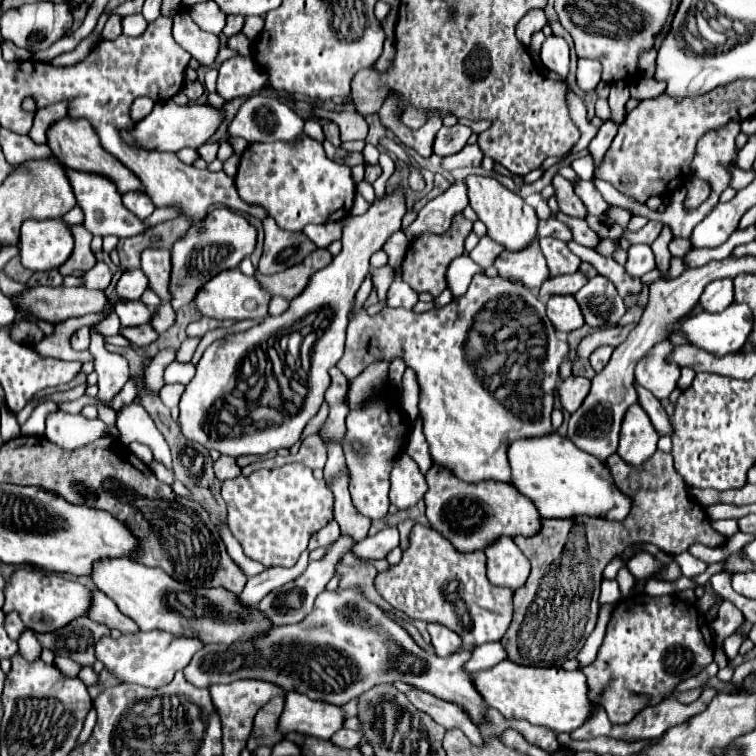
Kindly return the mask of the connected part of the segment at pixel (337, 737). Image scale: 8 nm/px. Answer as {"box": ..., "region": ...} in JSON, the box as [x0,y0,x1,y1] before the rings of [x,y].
{"box":[331,729,361,749],"region":[[[341,729],[339,733],[335,733],[331,737],[331,743],[335,743],[337,747],[345,747],[345,749],[353,749],[357,747],[361,741],[361,733],[351,731],[351,729]]]}

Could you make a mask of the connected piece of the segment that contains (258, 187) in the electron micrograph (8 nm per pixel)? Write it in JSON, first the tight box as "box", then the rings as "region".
{"box":[235,135,355,231],"region":[[[303,135],[299,143],[253,143],[241,155],[239,171],[235,175],[235,185],[239,197],[245,203],[257,203],[267,209],[267,213],[277,221],[277,227],[285,231],[303,231],[309,223],[331,223],[341,221],[349,215],[355,198],[355,181],[351,177],[351,167],[327,159],[321,143]]]}

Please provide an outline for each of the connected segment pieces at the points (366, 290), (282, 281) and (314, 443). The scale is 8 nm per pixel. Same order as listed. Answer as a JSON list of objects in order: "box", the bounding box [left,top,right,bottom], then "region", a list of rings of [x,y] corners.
[{"box":[354,273,373,309],"region":[[[369,273],[365,278],[365,281],[363,281],[359,291],[356,293],[354,306],[355,309],[362,308],[364,302],[366,301],[372,290],[372,287],[373,287],[372,276]]]},{"box":[255,249,331,301],"region":[[[317,249],[305,261],[301,261],[295,267],[289,267],[283,273],[275,273],[275,275],[255,275],[255,279],[259,281],[259,285],[267,293],[281,295],[287,301],[291,301],[291,299],[295,299],[299,295],[299,291],[303,291],[303,287],[307,285],[309,277],[315,271],[319,271],[321,267],[325,267],[329,261],[331,261],[331,253],[327,249]]]},{"box":[243,433,327,475],"region":[[[315,433],[315,435],[309,435],[309,437],[303,439],[303,443],[301,443],[301,447],[295,455],[287,455],[287,457],[277,455],[273,459],[251,463],[251,465],[243,467],[243,475],[249,475],[249,473],[253,473],[257,469],[263,469],[263,467],[281,467],[281,463],[303,463],[309,469],[323,469],[325,461],[327,461],[325,441],[323,441],[323,437],[319,437]]]}]

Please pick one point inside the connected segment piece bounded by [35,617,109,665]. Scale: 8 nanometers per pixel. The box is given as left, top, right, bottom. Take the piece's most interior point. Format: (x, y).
(77, 641)

